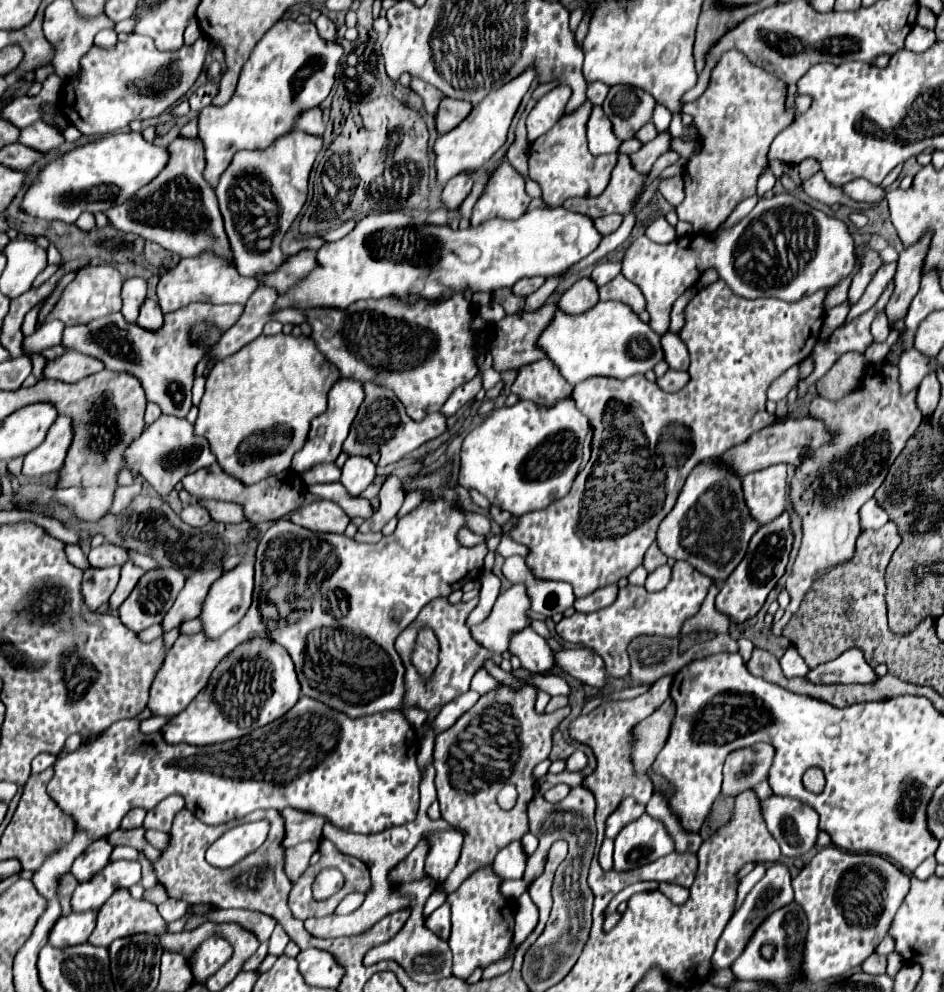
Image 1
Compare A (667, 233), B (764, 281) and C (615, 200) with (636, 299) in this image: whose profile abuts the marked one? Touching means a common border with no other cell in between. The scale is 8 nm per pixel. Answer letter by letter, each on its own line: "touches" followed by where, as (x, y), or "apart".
A: apart
B: touches (638, 286)
C: apart

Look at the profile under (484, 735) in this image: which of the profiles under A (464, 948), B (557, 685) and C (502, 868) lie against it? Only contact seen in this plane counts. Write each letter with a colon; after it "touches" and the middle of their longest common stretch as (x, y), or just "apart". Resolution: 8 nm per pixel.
A: touches (467, 877)
B: touches (533, 685)
C: touches (502, 849)

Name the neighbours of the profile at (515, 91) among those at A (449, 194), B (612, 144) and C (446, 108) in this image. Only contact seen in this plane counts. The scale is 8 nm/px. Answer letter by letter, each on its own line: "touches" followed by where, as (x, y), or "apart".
A: touches (457, 174)
B: apart
C: touches (458, 123)

